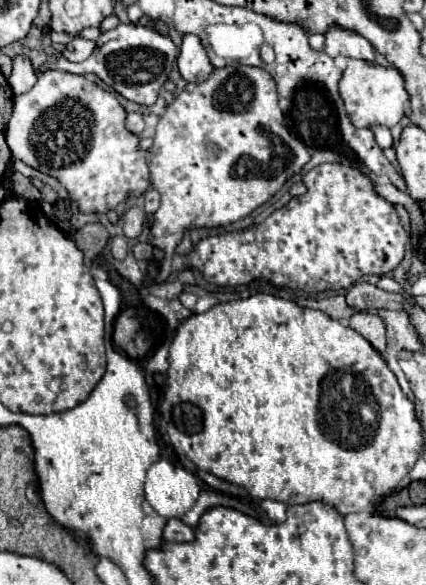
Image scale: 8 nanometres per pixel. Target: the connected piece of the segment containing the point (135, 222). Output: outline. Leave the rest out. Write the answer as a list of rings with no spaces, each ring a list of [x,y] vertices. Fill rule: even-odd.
[[[132,207],[126,211],[126,215],[122,217],[122,223],[124,223],[124,235],[130,237],[130,239],[136,239],[140,233],[142,233],[142,227],[144,227],[144,219],[146,219],[146,213],[138,207]]]

